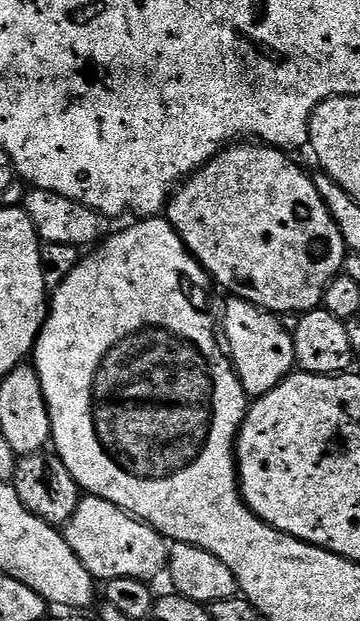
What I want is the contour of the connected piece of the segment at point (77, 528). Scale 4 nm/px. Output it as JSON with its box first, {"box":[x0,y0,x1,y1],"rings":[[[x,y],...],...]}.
{"box":[65,496,169,583],"rings":[[[80,496],[73,519],[66,523],[65,536],[73,555],[85,563],[85,571],[103,583],[122,577],[152,579],[162,574],[167,564],[169,545],[163,534],[100,497]]]}

